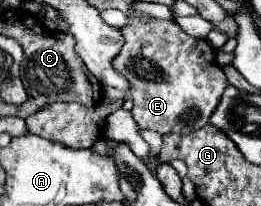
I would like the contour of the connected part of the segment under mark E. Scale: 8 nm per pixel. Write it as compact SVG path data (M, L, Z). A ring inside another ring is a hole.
M128 18L124 26L118 28L124 38L124 46L112 62L112 68L132 82L132 90L128 90L128 98L134 102L132 116L138 126L144 130L154 130L160 134L192 134L208 124L212 110L218 106L228 80L220 66L216 66L216 50L208 40L198 40L188 36L176 22L160 20L160 18Z

